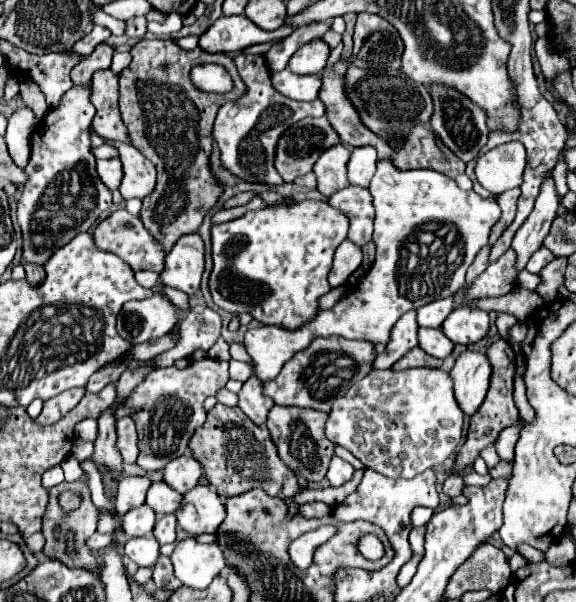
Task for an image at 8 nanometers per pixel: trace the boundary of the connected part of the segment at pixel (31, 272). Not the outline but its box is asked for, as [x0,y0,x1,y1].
[22,263,44,285]

